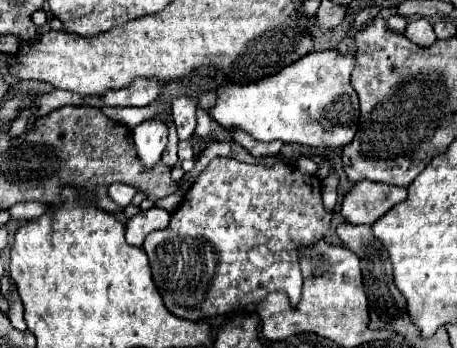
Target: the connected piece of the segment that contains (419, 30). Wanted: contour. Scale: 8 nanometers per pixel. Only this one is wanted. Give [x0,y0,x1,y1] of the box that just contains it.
[405,17,437,46]

